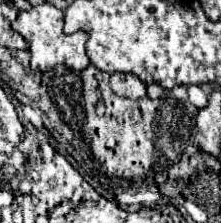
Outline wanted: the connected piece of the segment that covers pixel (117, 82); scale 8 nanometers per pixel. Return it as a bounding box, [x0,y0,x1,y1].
[111,72,147,98]

